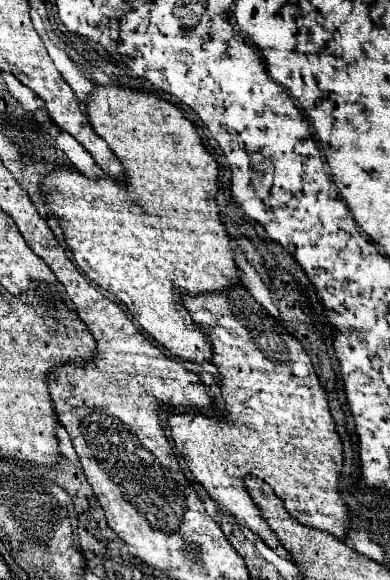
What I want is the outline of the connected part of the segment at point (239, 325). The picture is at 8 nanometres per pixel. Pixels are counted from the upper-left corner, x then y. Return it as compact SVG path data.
M234 285L232 289L226 289L222 293L184 295L182 303L186 311L190 311L192 321L200 327L200 331L212 345L210 363L218 369L216 383L220 385L226 403L224 415L174 413L168 417L174 445L186 459L196 481L204 485L204 489L220 509L244 521L272 551L286 559L290 559L288 551L280 545L258 509L248 509L254 507L254 503L248 503L252 499L248 499L248 491L244 487L246 475L262 477L284 501L284 507L296 521L308 527L320 527L322 531L328 531L342 539L348 529L348 507L336 489L342 465L342 443L328 409L328 395L320 385L310 357L306 355L300 341L296 341L276 317L268 315L268 311L258 305L242 285Z

